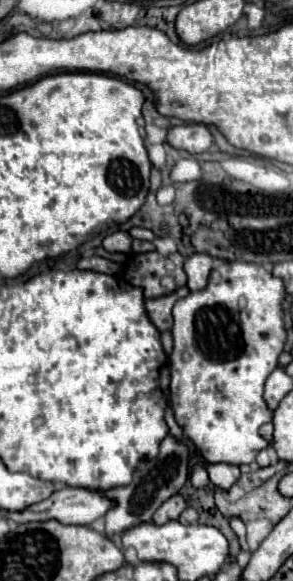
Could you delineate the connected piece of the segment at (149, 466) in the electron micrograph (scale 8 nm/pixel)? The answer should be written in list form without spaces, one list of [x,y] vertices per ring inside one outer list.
[[[167,436],[161,442],[159,456],[155,460],[149,460],[147,456],[141,458],[141,462],[145,462],[145,466],[135,470],[131,484],[115,486],[115,488],[109,488],[109,490],[99,490],[99,494],[103,494],[113,504],[105,514],[105,536],[113,538],[115,534],[123,534],[125,530],[129,530],[137,524],[149,522],[151,516],[155,514],[155,510],[167,498],[177,494],[181,490],[181,486],[187,482],[187,478],[189,478],[189,458],[193,456],[193,452],[195,452],[195,446],[193,446],[193,442],[189,442],[189,438],[175,440],[173,436]]]

